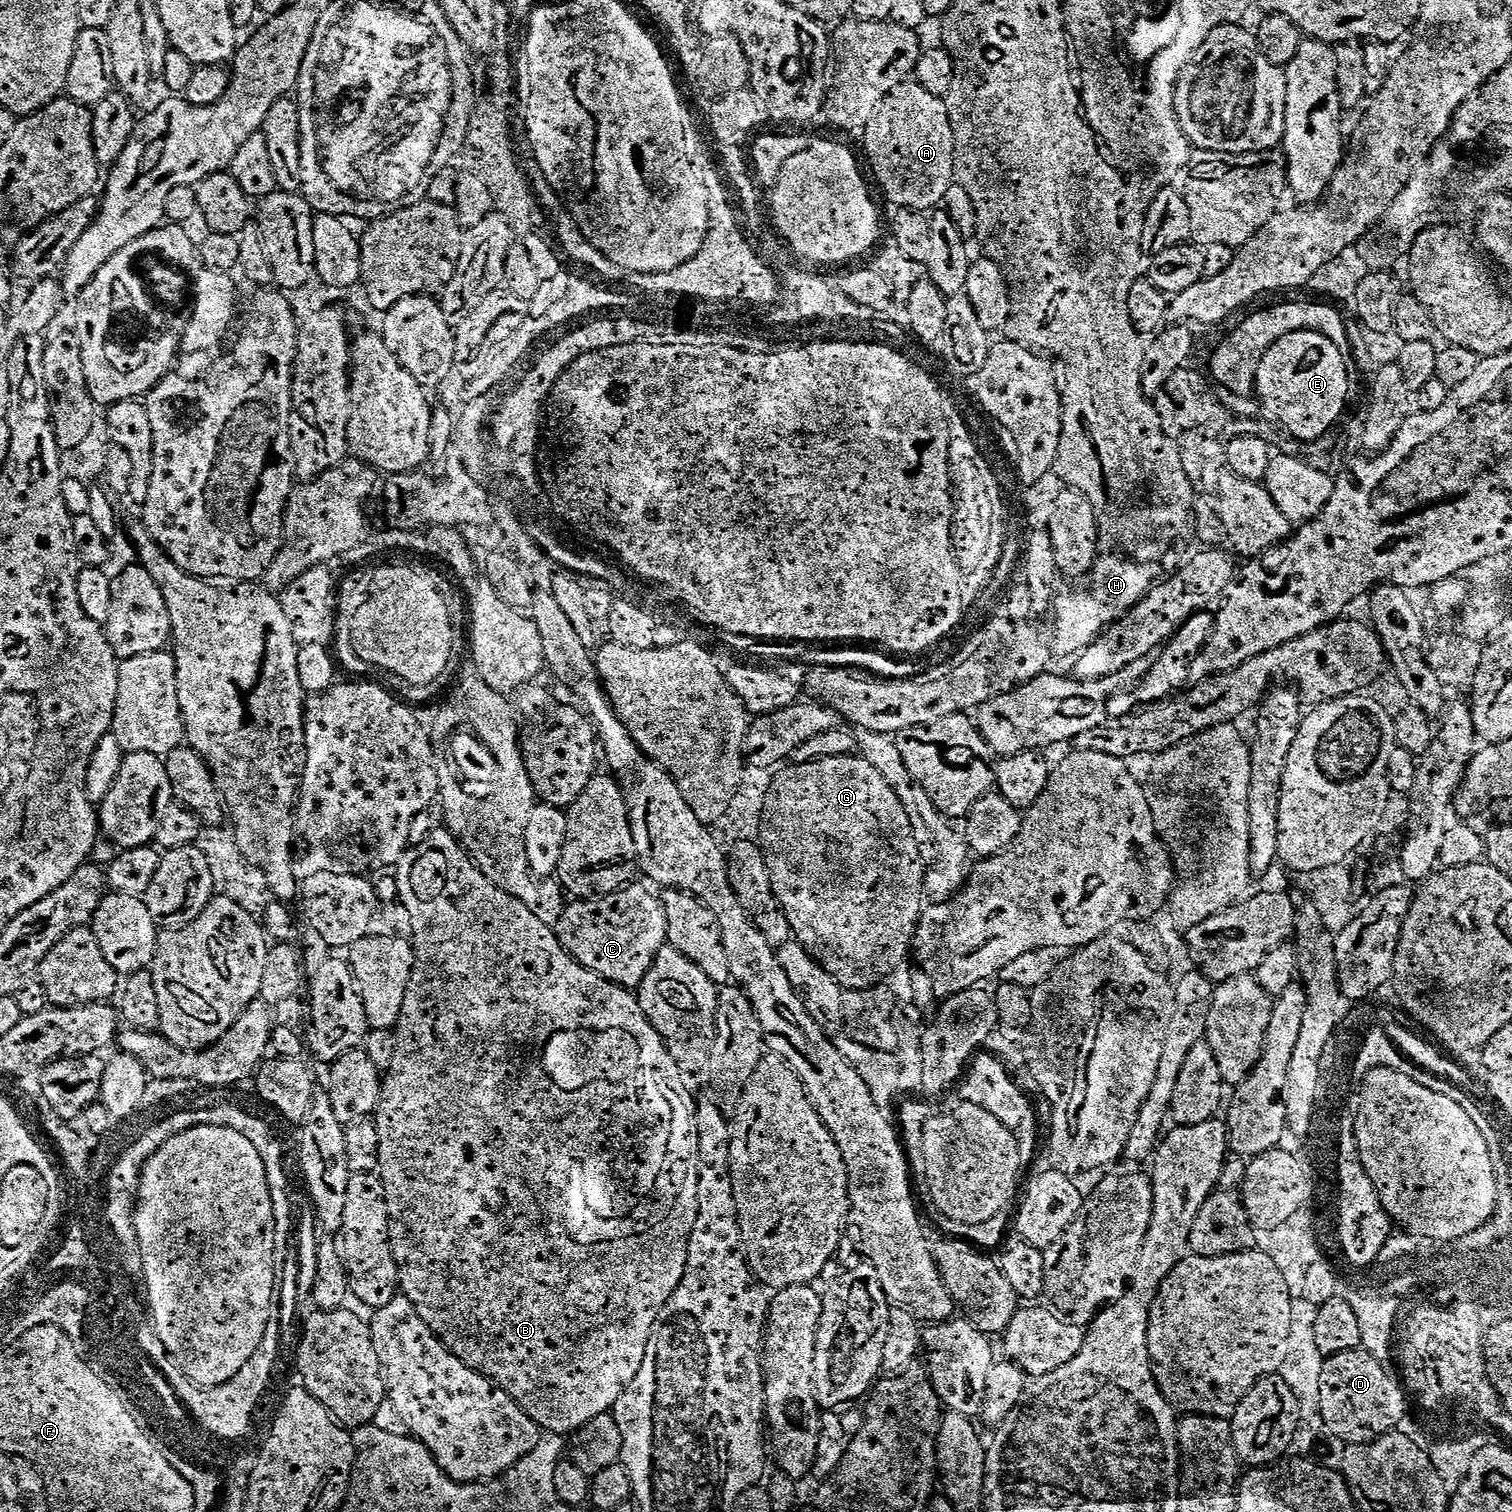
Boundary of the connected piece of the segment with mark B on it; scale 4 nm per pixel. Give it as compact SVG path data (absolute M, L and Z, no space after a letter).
M439 826L421 844L413 843L399 860L395 861L396 892L400 895L400 904L408 915L408 924L412 927L410 939L414 966L410 974L410 982L406 986L406 1002L402 1002L400 1021L394 1029L396 1033L396 1049L394 1062L390 1062L390 1070L383 1073L380 1081L380 1104L377 1106L374 1119L378 1130L378 1146L380 1147L380 1167L378 1174L384 1179L386 1198L388 1199L388 1217L392 1219L392 1253L396 1264L400 1268L399 1291L414 1302L418 1314L436 1333L436 1337L447 1346L455 1356L466 1366L497 1384L544 1432L557 1434L571 1434L577 1432L590 1418L598 1418L598 1414L611 1412L618 1402L618 1398L634 1382L634 1374L642 1370L642 1358L646 1358L646 1346L652 1333L654 1322L666 1306L666 1302L674 1294L678 1282L682 1282L682 1274L686 1270L688 1257L688 1239L690 1230L694 1226L694 1218L698 1214L698 1178L694 1163L694 1112L688 1108L688 1100L680 1093L680 1084L672 1077L673 1069L668 1067L672 1059L664 1039L650 1026L646 1014L642 1010L639 999L629 989L618 986L598 974L594 970L586 970L586 966L571 956L558 942L553 925L541 922L531 910L526 910L518 898L506 894L506 890L498 890L486 874L472 860L471 855L465 852L459 840L448 831L447 827Z

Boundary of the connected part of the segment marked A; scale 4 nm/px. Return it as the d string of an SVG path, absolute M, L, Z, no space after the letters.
M905 82L896 87L876 108L874 118L863 129L864 152L872 163L872 172L880 188L893 200L896 208L913 208L922 213L936 210L946 201L946 190L954 187L956 174L956 143L950 126L950 114L944 97L935 96L915 82Z

